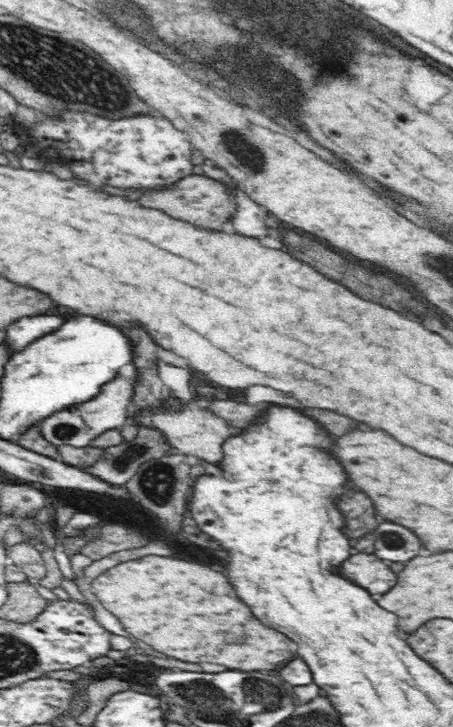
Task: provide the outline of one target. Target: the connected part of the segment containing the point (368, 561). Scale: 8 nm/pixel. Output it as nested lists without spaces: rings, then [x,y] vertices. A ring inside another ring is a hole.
[[[374,553],[354,554],[342,564],[342,574],[370,594],[386,594],[396,584],[396,574]]]

